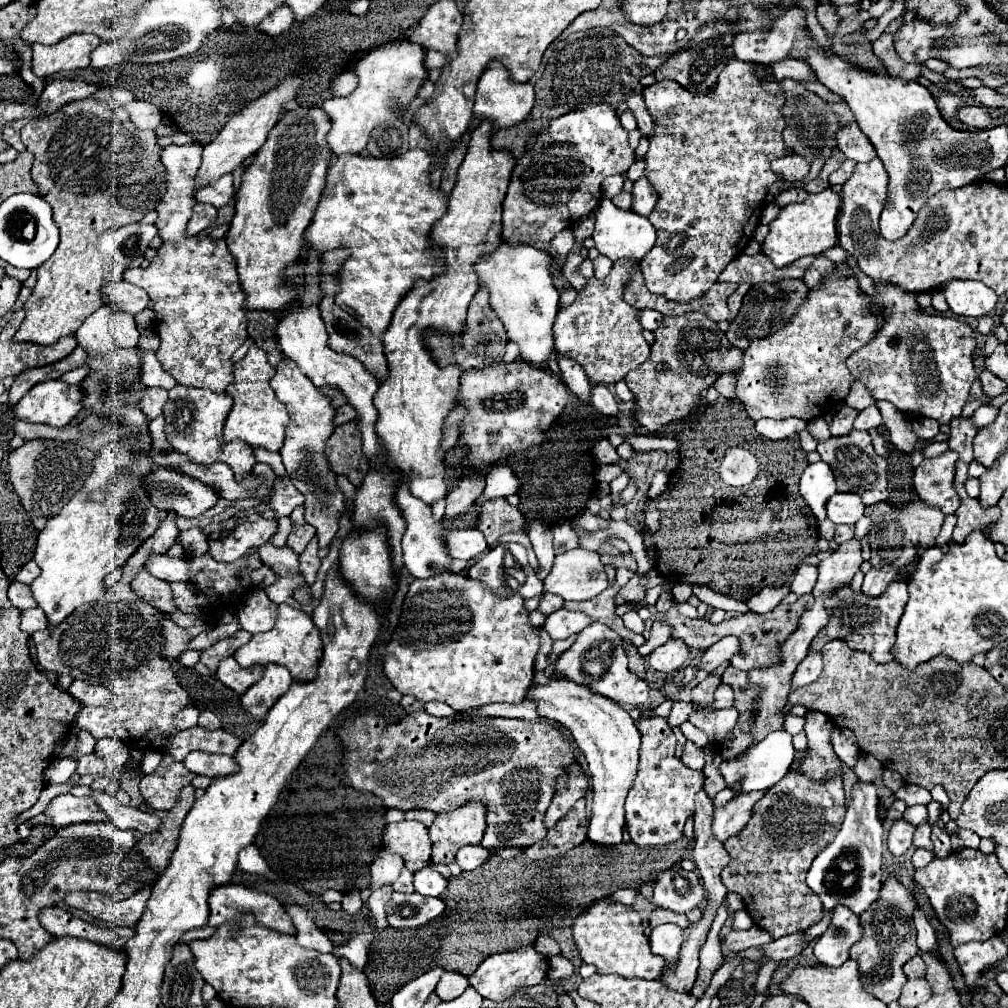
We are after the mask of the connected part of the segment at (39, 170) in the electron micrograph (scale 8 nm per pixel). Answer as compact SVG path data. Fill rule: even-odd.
M86 98L62 106L58 112L34 118L22 128L22 142L28 152L34 154L32 180L38 184L40 196L52 206L54 222L60 230L60 244L42 266L36 268L36 286L24 304L24 320L14 334L14 342L30 344L54 344L62 336L76 334L82 322L102 304L100 284L106 280L106 258L98 254L94 242L102 230L112 226L124 226L138 222L146 212L154 210L164 192L152 192L152 182L164 182L164 166L160 164L160 148L152 130L138 130L132 122L118 122L114 112L98 100Z

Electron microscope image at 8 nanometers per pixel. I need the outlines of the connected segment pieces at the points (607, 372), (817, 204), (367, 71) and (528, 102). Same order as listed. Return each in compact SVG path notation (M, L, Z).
M638 260L614 262L610 274L604 280L590 278L576 300L560 308L554 322L556 352L570 360L576 360L594 384L616 384L630 370L636 370L648 356L648 342L644 340L644 328L640 324L640 310L622 300L626 284L630 284L630 272L640 270Z
M830 188L820 194L810 194L808 200L792 204L780 210L780 216L770 222L770 232L762 244L762 252L774 262L776 268L784 268L802 256L818 256L838 244L836 216L840 210L840 196Z
M390 42L372 52L368 52L354 68L358 74L358 88L346 98L332 98L322 104L324 112L330 116L332 130L328 134L328 144L336 156L340 154L360 154L366 148L370 132L388 120L400 118L400 112L418 94L418 88L426 80L428 72L424 68L424 50L410 42Z
M490 62L486 72L482 74L476 90L476 102L474 102L474 120L484 122L488 120L492 124L492 130L502 130L518 124L520 120L526 120L532 112L534 96L532 96L532 84L516 84L510 80L508 70L500 62Z

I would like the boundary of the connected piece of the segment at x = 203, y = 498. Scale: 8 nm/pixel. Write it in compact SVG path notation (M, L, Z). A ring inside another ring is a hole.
M154 468L154 472L146 476L144 484L156 508L174 510L178 512L178 516L186 518L196 518L204 514L220 500L214 488L206 488L206 484L198 484L198 480L170 470Z

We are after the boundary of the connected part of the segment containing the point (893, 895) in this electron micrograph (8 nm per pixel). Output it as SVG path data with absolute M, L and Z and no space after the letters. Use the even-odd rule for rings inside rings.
M890 874L880 888L880 896L876 904L872 904L862 916L860 924L864 928L864 936L850 948L850 958L858 962L860 980L866 992L890 1004L900 998L900 988L906 982L906 974L902 966L916 956L916 932L914 932L914 908L918 908L916 898L904 888L894 874Z

